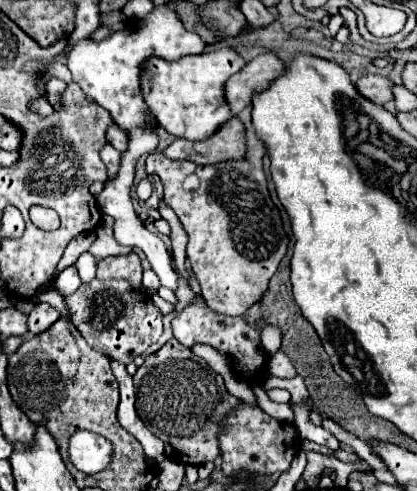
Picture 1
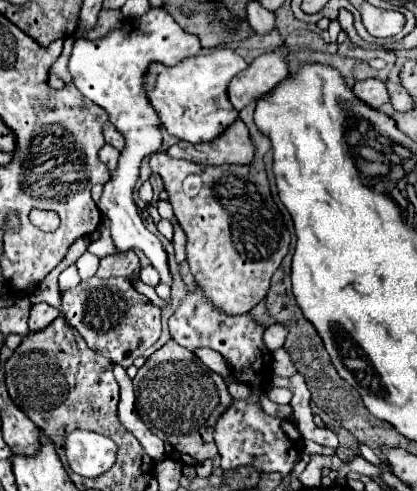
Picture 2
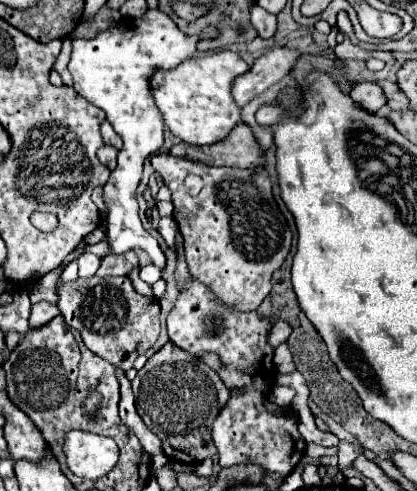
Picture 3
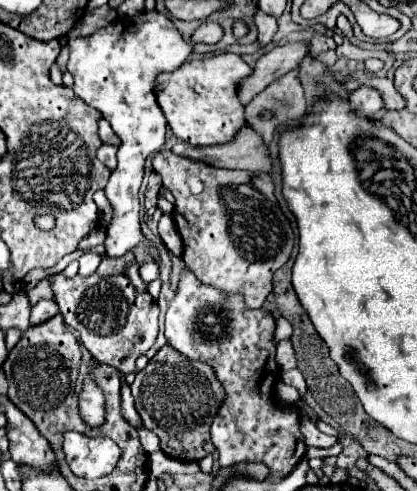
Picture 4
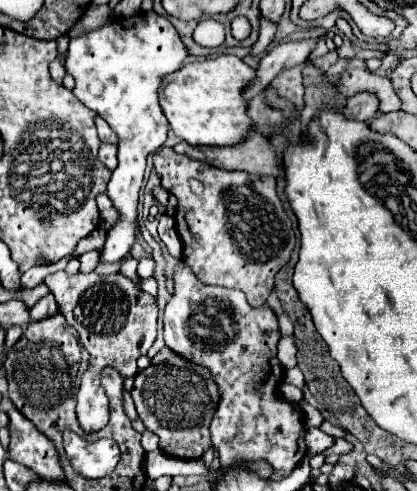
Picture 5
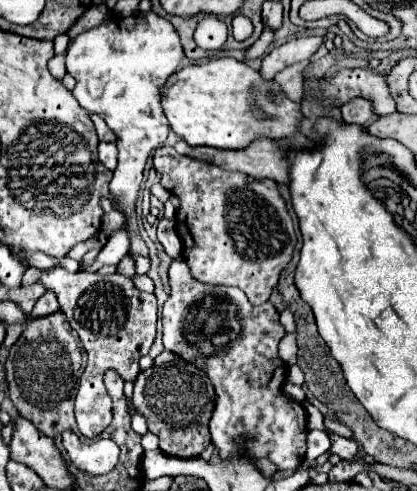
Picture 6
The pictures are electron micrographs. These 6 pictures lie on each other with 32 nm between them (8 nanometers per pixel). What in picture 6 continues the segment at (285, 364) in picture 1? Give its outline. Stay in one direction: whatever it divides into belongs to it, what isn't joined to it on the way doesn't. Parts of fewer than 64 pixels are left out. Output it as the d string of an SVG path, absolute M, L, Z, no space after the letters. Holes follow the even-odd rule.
M286 334L280 340L280 360L284 360L284 364L294 366L296 364L296 334Z

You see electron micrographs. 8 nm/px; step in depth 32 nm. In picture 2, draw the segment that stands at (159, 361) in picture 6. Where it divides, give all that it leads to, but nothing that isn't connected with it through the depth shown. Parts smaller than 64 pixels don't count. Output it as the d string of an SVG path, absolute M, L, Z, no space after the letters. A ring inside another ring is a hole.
M168 340L134 376L136 410L150 432L166 446L166 458L184 466L198 466L218 456L214 428L224 410L234 402L220 374L212 372L188 348Z

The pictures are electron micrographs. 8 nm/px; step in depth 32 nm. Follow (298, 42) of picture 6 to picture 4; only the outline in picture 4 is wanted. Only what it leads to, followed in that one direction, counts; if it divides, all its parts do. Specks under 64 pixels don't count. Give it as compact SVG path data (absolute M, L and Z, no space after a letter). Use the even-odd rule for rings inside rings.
M284 44L274 46L254 66L254 72L238 82L236 94L240 104L248 104L256 94L260 94L266 86L270 86L274 80L284 76L286 72L294 70L300 60L306 56L306 46L302 44Z

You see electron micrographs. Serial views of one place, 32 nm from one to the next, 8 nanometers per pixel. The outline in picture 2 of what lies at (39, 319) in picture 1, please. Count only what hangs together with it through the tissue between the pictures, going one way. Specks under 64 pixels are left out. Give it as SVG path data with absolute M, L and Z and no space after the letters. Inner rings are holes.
M34 304L32 310L30 310L30 320L28 320L28 326L30 326L30 332L40 332L44 330L48 324L52 324L56 318L60 316L60 312L48 304Z

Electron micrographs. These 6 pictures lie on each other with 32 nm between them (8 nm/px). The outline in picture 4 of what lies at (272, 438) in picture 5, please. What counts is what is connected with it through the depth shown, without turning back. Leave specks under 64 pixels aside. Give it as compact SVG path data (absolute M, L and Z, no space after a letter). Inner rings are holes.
M184 272L176 290L174 300L170 302L170 308L166 312L166 338L168 344L180 352L184 352L192 360L206 362L214 368L218 380L226 388L226 400L220 406L220 412L216 414L212 422L212 442L220 454L220 466L232 466L238 462L264 462L270 472L292 472L296 464L306 454L304 436L300 436L300 418L294 406L280 406L272 398L272 388L276 386L276 376L280 376L278 366L276 370L268 364L268 360L274 360L276 346L272 342L274 334L274 318L264 312L262 308L250 310L244 308L242 296L230 296L226 298L220 290L208 288L192 272Z

